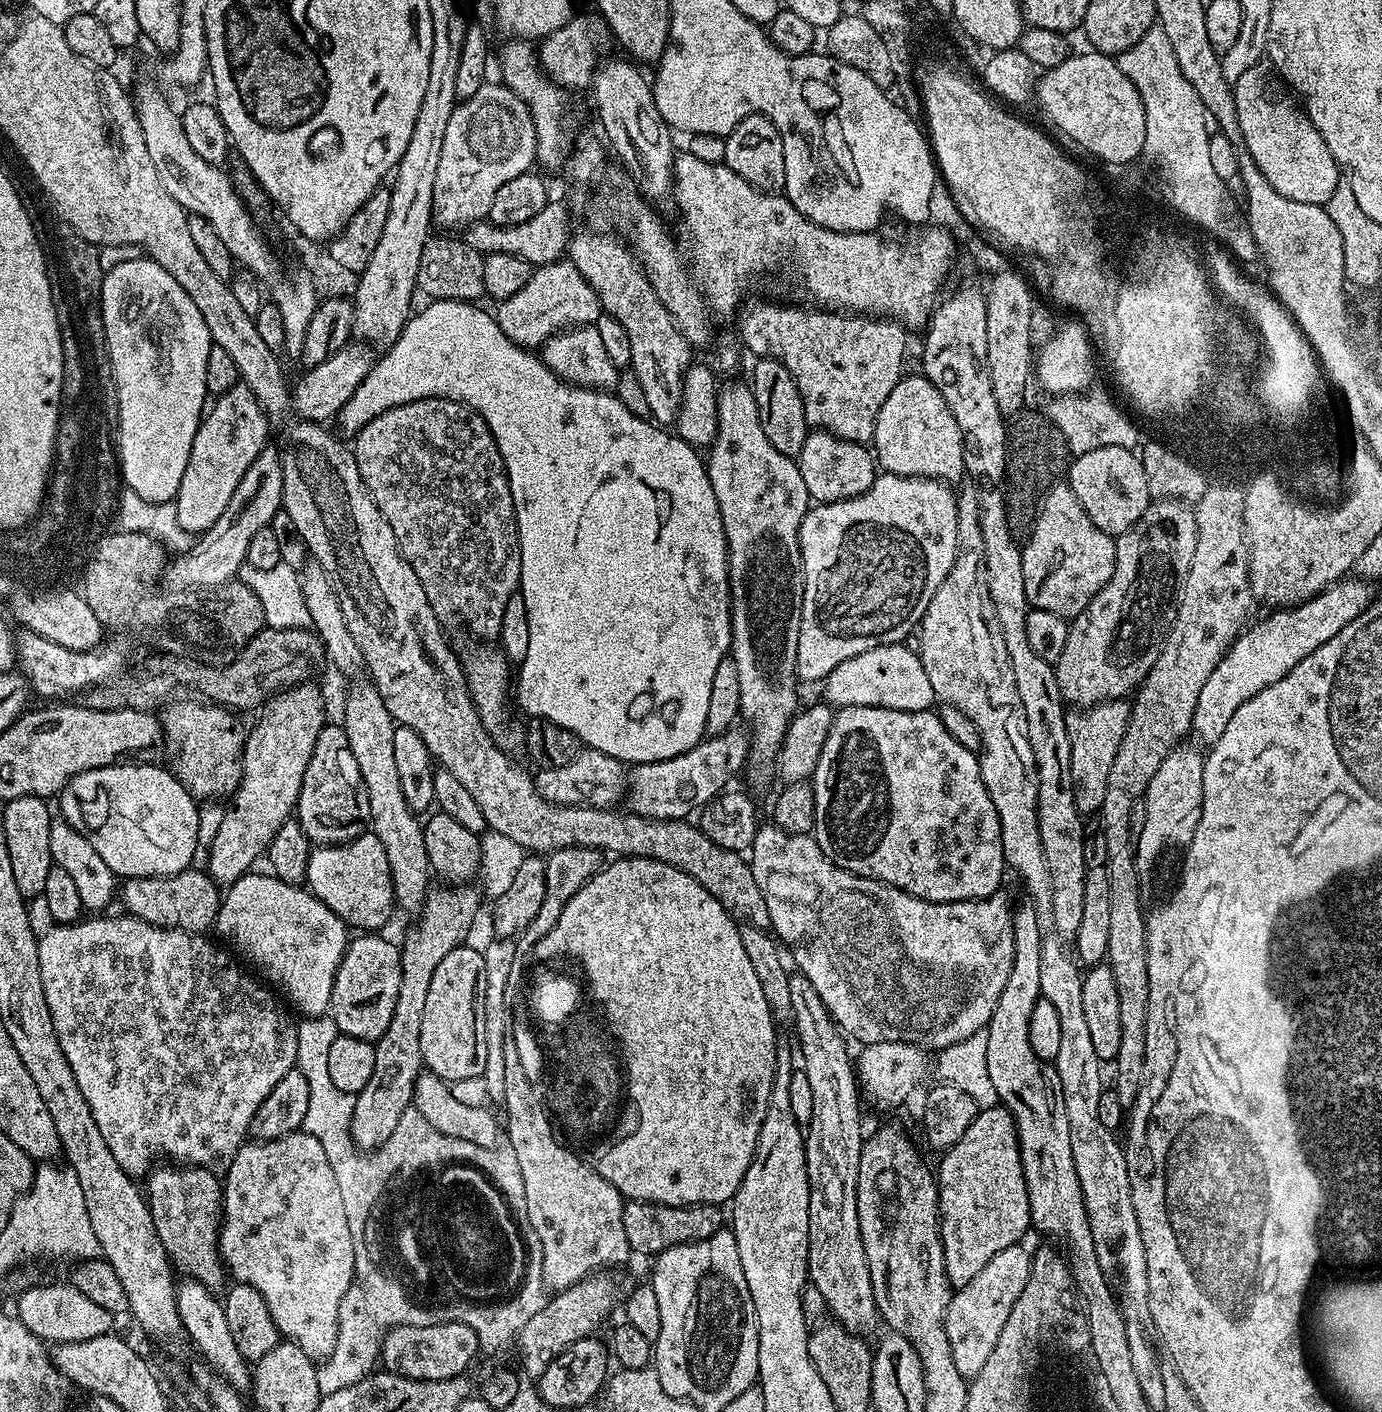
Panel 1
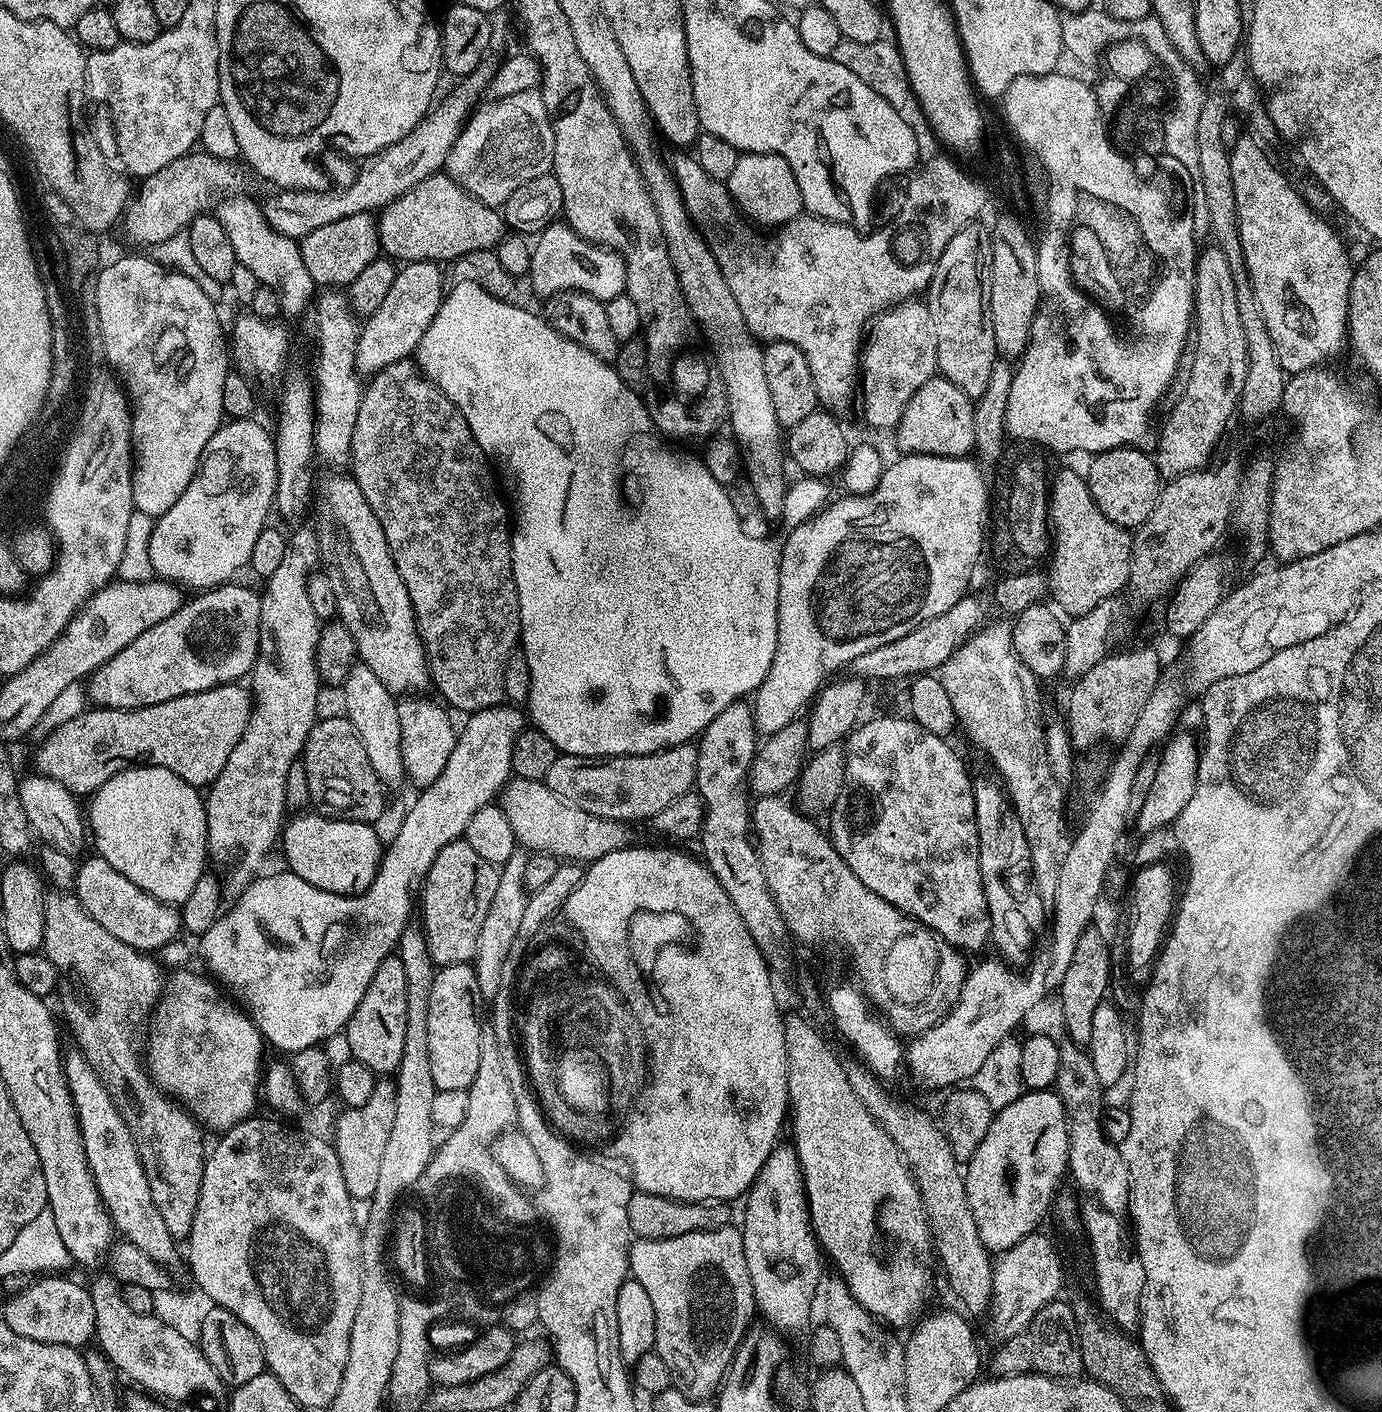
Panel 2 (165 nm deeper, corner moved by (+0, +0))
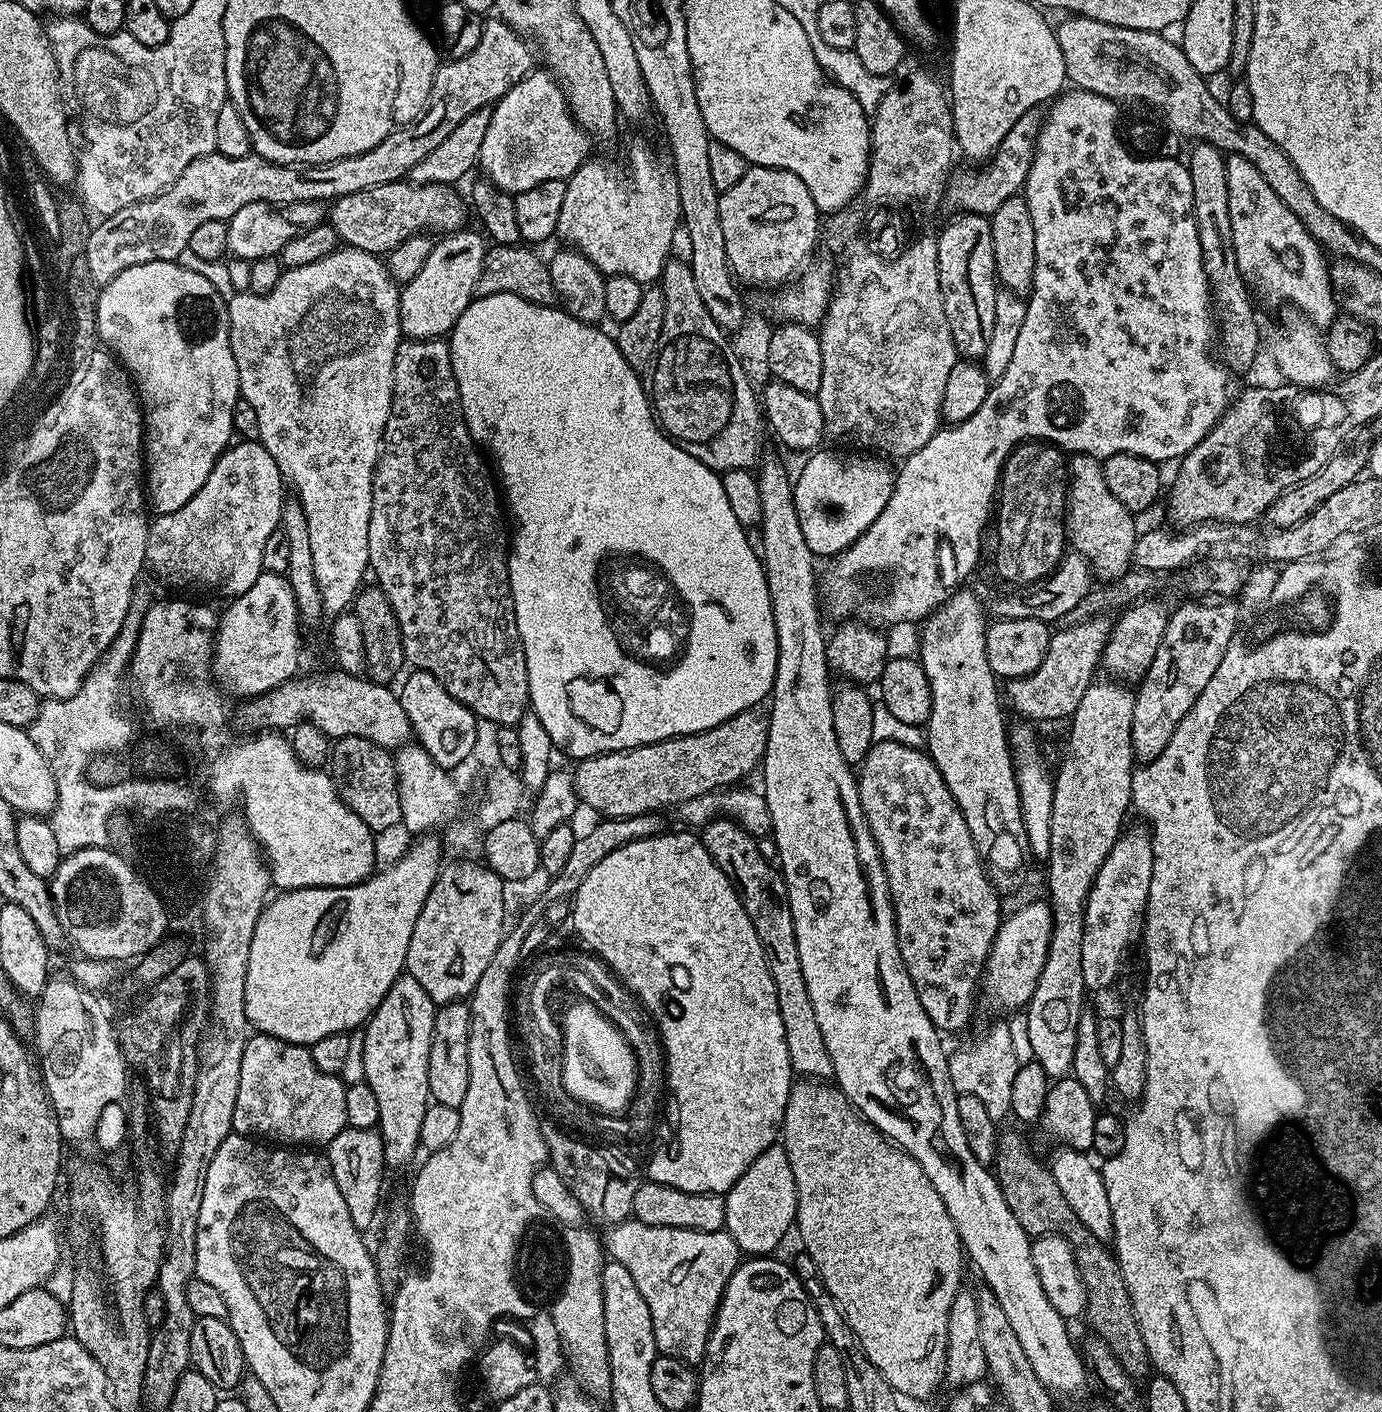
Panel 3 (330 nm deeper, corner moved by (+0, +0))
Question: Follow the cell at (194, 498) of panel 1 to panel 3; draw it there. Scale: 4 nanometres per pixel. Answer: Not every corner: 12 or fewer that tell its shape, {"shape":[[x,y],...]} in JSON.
{"shape":[[255,440],[148,529],[172,588],[246,594],[286,481]]}

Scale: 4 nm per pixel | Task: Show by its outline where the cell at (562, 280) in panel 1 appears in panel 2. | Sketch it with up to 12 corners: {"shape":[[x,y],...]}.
{"shape":[[567,222],[543,228],[528,276],[547,298],[626,292],[619,252]]}

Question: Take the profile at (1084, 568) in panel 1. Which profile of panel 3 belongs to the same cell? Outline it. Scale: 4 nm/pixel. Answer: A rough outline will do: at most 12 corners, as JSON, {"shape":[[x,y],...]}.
{"shape":[[1097,457],[1066,464],[1066,540],[1101,581],[1133,567],[1137,517]]}

